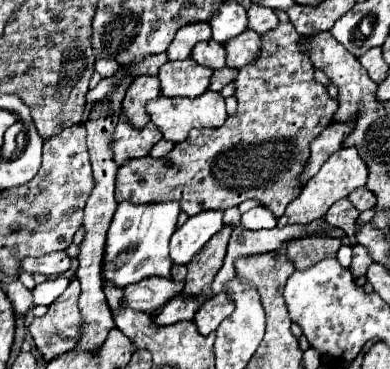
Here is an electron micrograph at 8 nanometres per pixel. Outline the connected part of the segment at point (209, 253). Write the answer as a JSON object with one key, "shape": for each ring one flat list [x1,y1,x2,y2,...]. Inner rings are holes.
{"shape":[[226,225,226,229,222,229,222,233,218,233,218,237,212,237,208,241,206,249,202,249,202,253,198,253,198,257,194,257,194,261,188,265,188,277,186,277,186,283,182,289,184,297,196,297,196,295,212,297,210,285,212,285,218,269,222,267,230,233,232,233,232,227]]}

